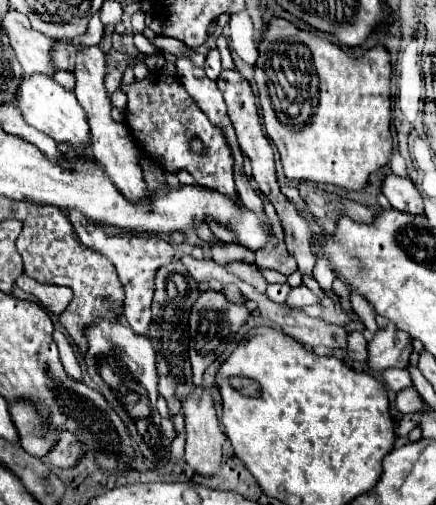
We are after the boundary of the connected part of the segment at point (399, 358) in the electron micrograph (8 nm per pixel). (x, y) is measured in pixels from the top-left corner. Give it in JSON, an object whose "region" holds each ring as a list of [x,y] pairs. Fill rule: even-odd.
{"region":[[[393,323],[379,329],[369,341],[369,361],[367,365],[375,371],[385,371],[389,367],[407,367],[409,355],[413,353],[413,337],[399,331]]]}

